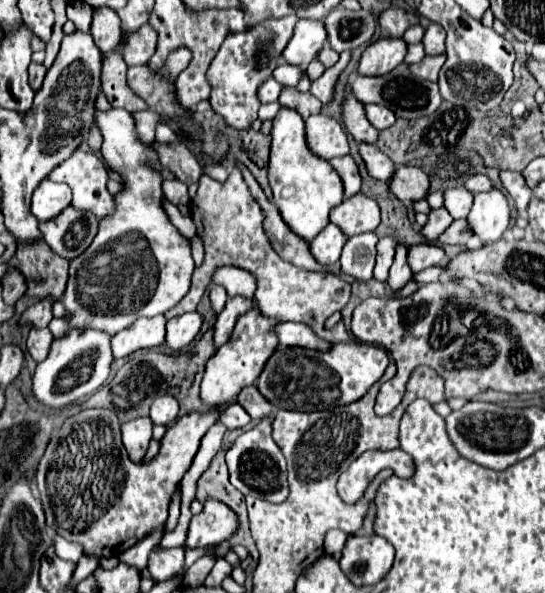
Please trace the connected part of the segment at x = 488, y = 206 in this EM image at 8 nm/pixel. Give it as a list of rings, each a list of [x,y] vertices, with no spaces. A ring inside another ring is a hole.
[[[492,188],[490,192],[474,196],[474,204],[468,214],[468,226],[476,236],[482,240],[486,238],[488,242],[496,242],[502,238],[508,224],[510,204],[500,190]]]

